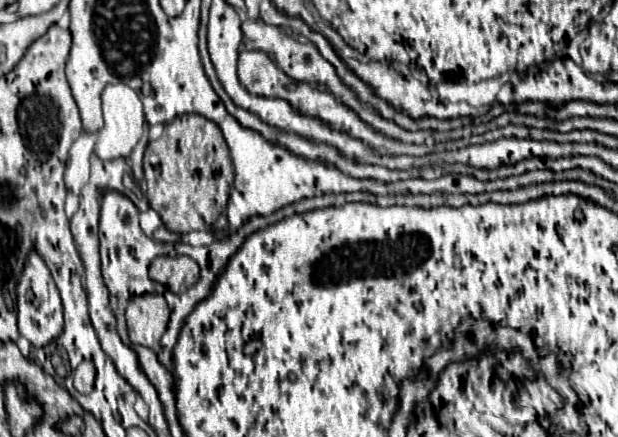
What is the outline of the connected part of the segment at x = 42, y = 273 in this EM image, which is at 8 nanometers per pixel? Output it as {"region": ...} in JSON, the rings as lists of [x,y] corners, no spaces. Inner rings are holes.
{"region":[[[31,249],[23,267],[23,275],[17,283],[17,325],[19,333],[29,339],[35,347],[43,347],[53,341],[63,331],[63,313],[61,313],[61,297],[51,277],[51,271],[43,263],[41,255]]]}

